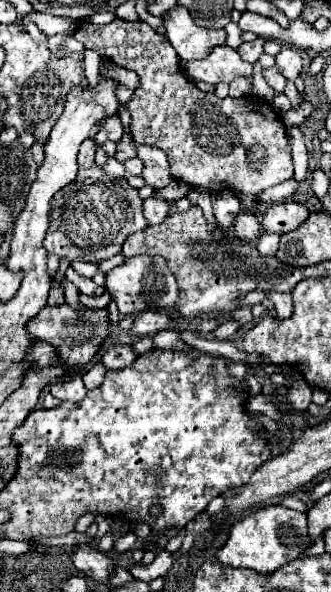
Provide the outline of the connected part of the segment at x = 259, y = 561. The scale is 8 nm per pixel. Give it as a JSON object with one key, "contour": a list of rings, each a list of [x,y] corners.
{"contour":[[[271,505],[263,507],[237,525],[233,525],[231,535],[223,549],[217,553],[217,559],[231,567],[241,569],[253,569],[257,573],[273,573],[285,563],[299,559],[301,553],[305,553],[313,545],[313,539],[309,537],[307,529],[307,515],[287,509],[283,505]]]}

